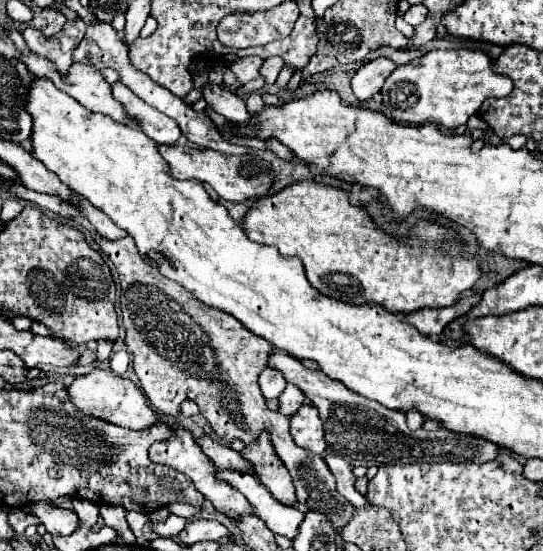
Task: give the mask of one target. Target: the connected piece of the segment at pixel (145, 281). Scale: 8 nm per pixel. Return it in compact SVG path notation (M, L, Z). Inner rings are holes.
M95 236L95 240L117 266L125 344L133 356L133 370L155 412L175 422L181 414L181 402L193 400L213 432L225 442L241 438L249 444L261 430L269 430L277 456L293 476L297 502L307 506L303 510L325 514L337 530L347 526L355 508L337 492L335 478L323 458L299 448L289 434L289 418L265 406L265 396L257 380L267 368L273 346L251 334L233 316L219 310L205 310L203 302L191 292L167 280L157 266L143 262L131 236L117 242L103 240L101 236Z

